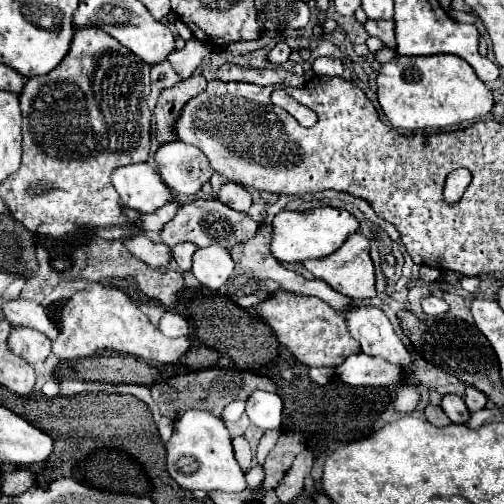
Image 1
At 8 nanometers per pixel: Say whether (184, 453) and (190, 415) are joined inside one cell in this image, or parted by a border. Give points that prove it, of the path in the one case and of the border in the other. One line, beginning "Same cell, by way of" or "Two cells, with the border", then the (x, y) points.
Same cell, by way of (189, 434)

